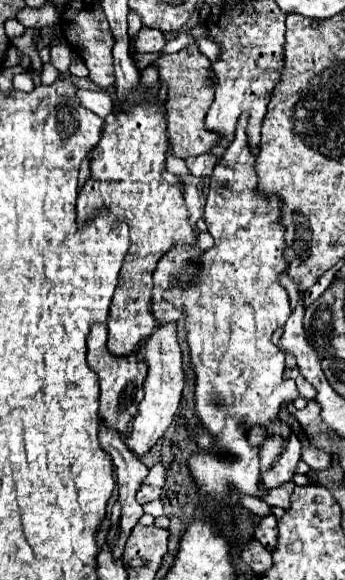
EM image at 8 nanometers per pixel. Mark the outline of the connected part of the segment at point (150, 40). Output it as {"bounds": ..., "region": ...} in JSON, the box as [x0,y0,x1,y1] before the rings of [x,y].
{"bounds":[132,28,164,52],"region":[[[140,28],[140,32],[132,38],[132,46],[136,52],[160,52],[164,44],[164,36],[154,28]]]}

